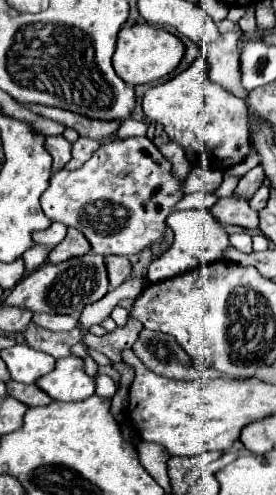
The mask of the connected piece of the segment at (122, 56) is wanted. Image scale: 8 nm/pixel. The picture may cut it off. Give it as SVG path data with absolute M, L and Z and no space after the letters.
M144 23L144 25L120 29L112 63L114 63L116 73L126 83L140 85L140 83L150 83L150 81L156 81L156 79L172 73L178 67L182 55L184 55L184 43L176 35L172 35L160 27L152 27L152 25Z

